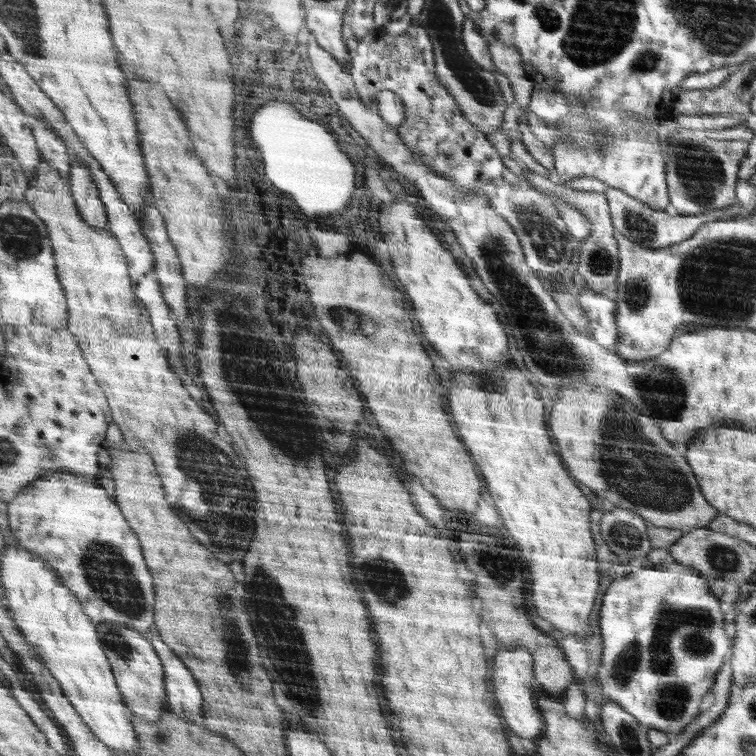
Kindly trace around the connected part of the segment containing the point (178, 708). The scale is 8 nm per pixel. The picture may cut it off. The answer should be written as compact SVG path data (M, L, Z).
M157 627L152 628L147 636L164 659L170 710L180 718L190 718L190 720L200 718L204 704L202 692L192 673L184 665L184 660L174 654L175 650L170 648Z

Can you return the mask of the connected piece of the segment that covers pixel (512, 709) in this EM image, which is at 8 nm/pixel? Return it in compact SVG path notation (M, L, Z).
M518 647L504 650L494 660L494 692L500 700L500 708L504 710L504 718L508 718L508 728L524 739L534 738L542 734L544 720L542 712L534 704L534 673L532 672L532 653L525 648Z

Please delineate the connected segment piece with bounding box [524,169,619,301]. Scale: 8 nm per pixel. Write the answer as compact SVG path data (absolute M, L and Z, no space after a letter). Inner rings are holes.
M529 169L524 171L524 179L528 180L532 187L536 187L538 191L544 192L544 195L553 196L556 200L560 199L566 203L568 202L572 207L578 209L590 222L592 231L588 237L579 242L580 253L577 254L577 261L570 265L568 270L583 276L586 287L590 290L615 301L616 296L618 296L618 292L616 292L616 278L619 274L619 249L614 238L615 228L612 225L608 200L604 193L580 192L580 190L574 190L574 188L568 188L568 186L556 182L552 177L540 175Z

